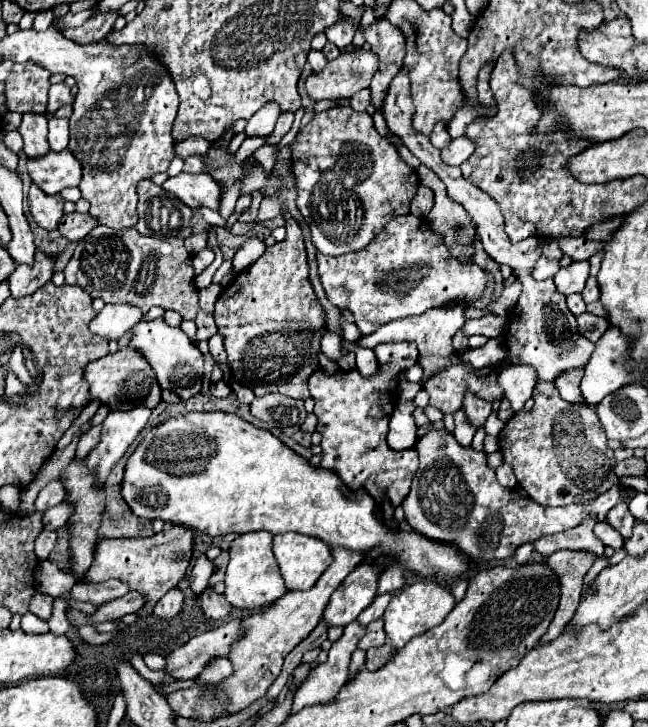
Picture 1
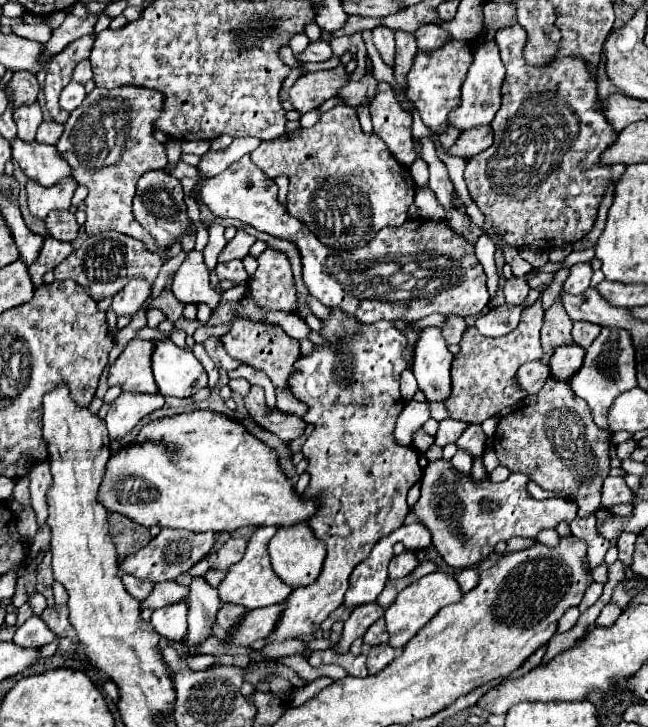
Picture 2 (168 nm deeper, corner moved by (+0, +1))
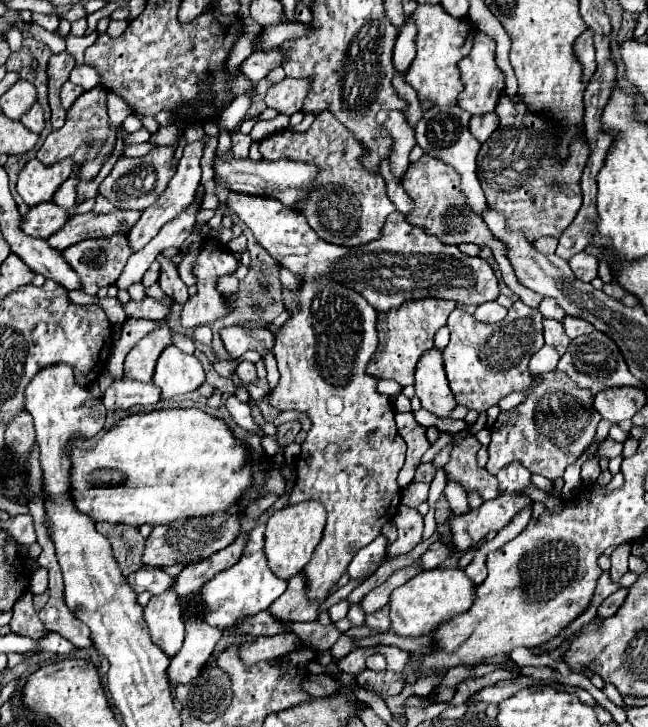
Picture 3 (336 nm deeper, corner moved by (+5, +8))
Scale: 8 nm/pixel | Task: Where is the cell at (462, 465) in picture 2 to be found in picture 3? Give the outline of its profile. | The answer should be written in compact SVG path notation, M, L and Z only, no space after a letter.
M450 480L450 482L446 484L446 488L444 488L444 496L448 498L448 502L450 502L452 510L456 510L456 514L462 514L464 510L470 508L468 502L466 502L466 492L464 492L462 484L456 482L456 480Z

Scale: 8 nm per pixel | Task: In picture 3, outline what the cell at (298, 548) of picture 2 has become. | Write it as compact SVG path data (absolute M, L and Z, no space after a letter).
M302 502L298 506L286 506L282 510L276 510L266 522L264 552L270 570L284 580L300 574L302 568L310 562L316 546L320 544L324 526L326 526L326 510L322 510L318 502Z

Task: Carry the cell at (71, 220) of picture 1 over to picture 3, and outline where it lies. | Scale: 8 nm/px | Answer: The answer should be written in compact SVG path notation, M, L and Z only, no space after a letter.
M42 202L30 208L30 212L22 218L22 230L28 236L46 240L50 238L50 234L58 232L66 220L68 220L68 212L62 206L54 202Z

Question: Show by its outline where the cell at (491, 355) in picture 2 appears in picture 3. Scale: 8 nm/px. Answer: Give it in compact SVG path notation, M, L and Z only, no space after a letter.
M516 300L506 318L498 324L482 324L472 314L456 308L448 318L448 328L450 342L444 348L444 368L450 390L460 406L484 412L504 396L528 388L532 376L526 364L530 356L544 346L542 314L536 308Z

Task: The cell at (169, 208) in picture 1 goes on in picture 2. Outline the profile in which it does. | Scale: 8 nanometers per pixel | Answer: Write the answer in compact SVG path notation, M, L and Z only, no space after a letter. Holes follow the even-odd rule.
M153 169L153 171L147 171L141 175L141 179L137 183L137 193L133 197L133 215L141 223L141 227L157 241L159 247L167 247L175 241L181 241L181 247L185 253L193 249L195 235L189 237L189 233L183 233L187 229L187 225L191 225L191 219L185 213L187 213L185 193L179 185L179 179L165 173L163 169ZM179 209L181 209L181 217L177 217Z

